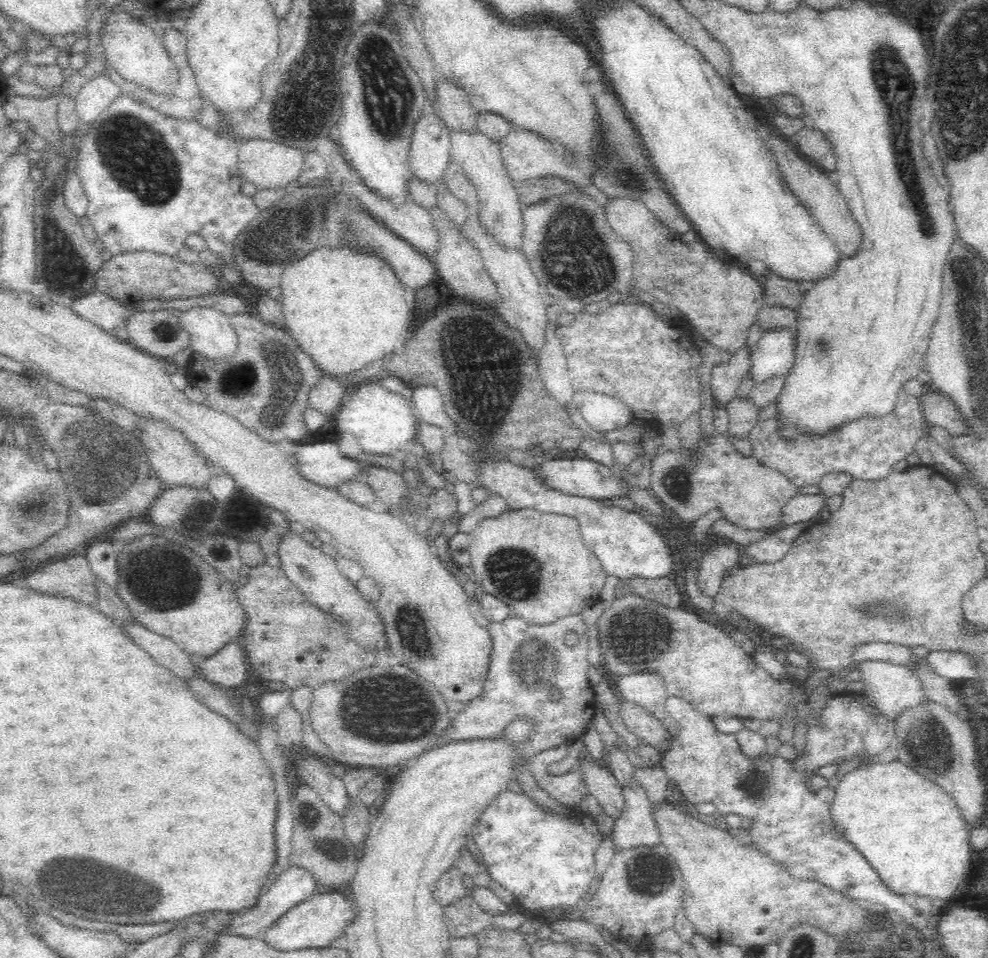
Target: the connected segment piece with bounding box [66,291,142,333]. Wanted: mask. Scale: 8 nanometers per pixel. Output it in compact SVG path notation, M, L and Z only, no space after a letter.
M96 291L83 299L66 304L85 318L88 322L99 326L102 331L114 333L116 328L129 319L130 315L142 311L137 305L122 304L107 294Z

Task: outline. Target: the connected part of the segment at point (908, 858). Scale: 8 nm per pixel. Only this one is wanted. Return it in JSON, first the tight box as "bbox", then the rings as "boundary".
{"bbox":[831,761,972,900],"boundary":[[[891,761],[858,767],[845,774],[835,789],[836,796],[831,806],[835,820],[846,831],[846,838],[866,856],[892,892],[900,896],[914,892],[918,896],[946,900],[966,880],[972,864],[968,824],[964,822],[960,808],[938,784],[922,778],[918,772],[900,762]]]}

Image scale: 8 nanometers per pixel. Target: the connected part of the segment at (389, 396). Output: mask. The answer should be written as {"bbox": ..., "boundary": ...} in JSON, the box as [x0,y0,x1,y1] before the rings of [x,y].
{"bbox":[332,384,420,462],"boundary":[[[364,384],[351,396],[350,402],[346,404],[344,399],[332,416],[338,423],[339,432],[356,436],[364,452],[370,452],[371,456],[385,462],[386,458],[394,455],[396,450],[402,449],[402,444],[410,444],[414,441],[410,438],[416,437],[420,422],[417,416],[412,416],[412,410],[406,398],[388,392],[380,384]]]}

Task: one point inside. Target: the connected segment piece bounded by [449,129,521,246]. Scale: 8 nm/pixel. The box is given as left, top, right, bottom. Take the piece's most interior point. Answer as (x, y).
(479, 158)

